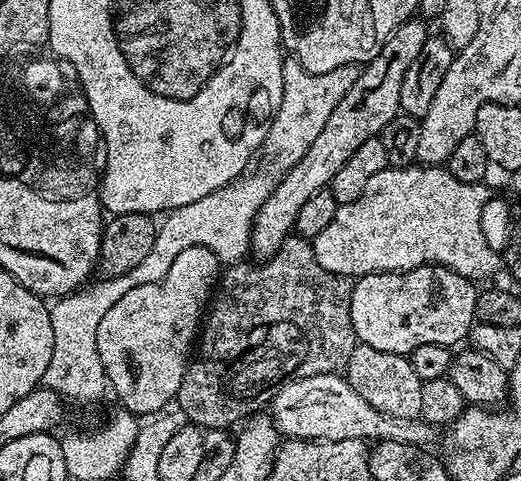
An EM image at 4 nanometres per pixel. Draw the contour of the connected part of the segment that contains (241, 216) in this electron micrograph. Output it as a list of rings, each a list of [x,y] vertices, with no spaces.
[[[285,58],[284,72],[282,73],[282,101],[278,105],[276,115],[266,133],[264,144],[260,147],[258,158],[245,170],[244,174],[227,183],[225,187],[219,187],[214,193],[202,197],[202,201],[194,201],[190,205],[182,205],[177,211],[167,212],[163,216],[164,223],[162,219],[156,228],[154,246],[150,248],[150,253],[146,253],[146,258],[140,264],[134,265],[134,269],[130,269],[125,275],[101,278],[101,283],[94,284],[95,282],[93,282],[81,290],[73,291],[70,295],[57,298],[51,304],[54,353],[50,353],[50,365],[46,365],[43,386],[56,392],[61,400],[77,399],[80,403],[88,403],[91,399],[98,398],[103,393],[104,387],[106,391],[104,366],[98,357],[98,341],[96,340],[98,324],[102,322],[104,310],[114,301],[118,301],[118,297],[122,297],[122,293],[130,293],[130,289],[138,289],[138,285],[156,283],[162,277],[166,277],[166,273],[170,273],[170,265],[174,265],[174,257],[178,257],[178,253],[182,253],[182,249],[205,247],[213,251],[220,258],[221,264],[224,265],[238,262],[244,254],[247,256],[252,242],[254,217],[258,213],[258,209],[262,209],[262,205],[270,197],[270,193],[274,193],[274,189],[280,184],[282,177],[286,177],[286,173],[290,173],[290,169],[294,169],[294,165],[298,165],[298,161],[302,161],[306,149],[310,149],[310,145],[316,140],[318,133],[322,133],[322,129],[326,129],[326,121],[330,121],[330,113],[334,113],[338,101],[342,101],[342,97],[346,97],[346,93],[350,93],[350,85],[354,85],[354,81],[358,81],[360,73],[361,68],[357,64],[351,63],[350,65],[342,65],[330,73],[315,75],[302,69],[302,65],[296,59]]]

